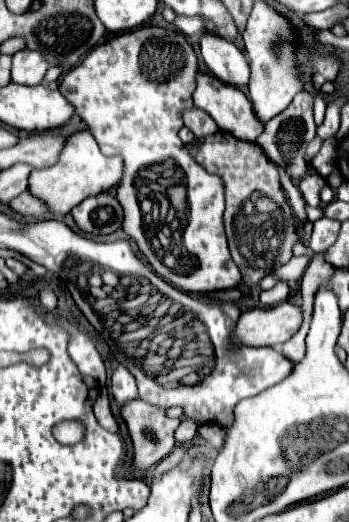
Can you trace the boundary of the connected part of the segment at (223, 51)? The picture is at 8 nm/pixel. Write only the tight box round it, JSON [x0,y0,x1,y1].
[200,33,250,85]

